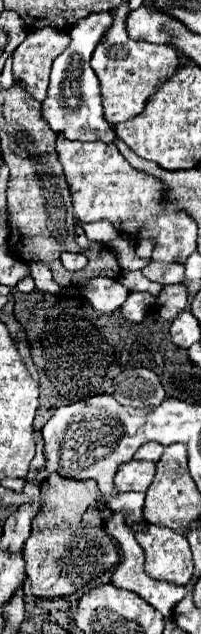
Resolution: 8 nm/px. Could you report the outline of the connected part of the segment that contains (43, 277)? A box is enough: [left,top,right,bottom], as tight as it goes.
[28,262,60,294]

